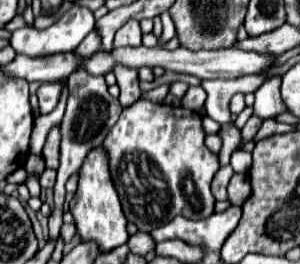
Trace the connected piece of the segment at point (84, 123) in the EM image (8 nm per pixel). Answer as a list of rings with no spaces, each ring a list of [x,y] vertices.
[[[83,66],[81,70],[75,70],[69,76],[69,100],[67,100],[67,110],[61,122],[61,166],[57,170],[57,182],[53,186],[53,198],[55,198],[55,208],[49,216],[49,236],[57,238],[59,228],[63,226],[63,202],[65,202],[65,182],[69,180],[71,174],[75,174],[81,168],[81,162],[85,160],[85,154],[91,148],[97,148],[103,144],[107,132],[111,126],[117,122],[121,114],[121,104],[117,98],[113,98],[107,92],[107,84],[103,76],[91,76]]]

